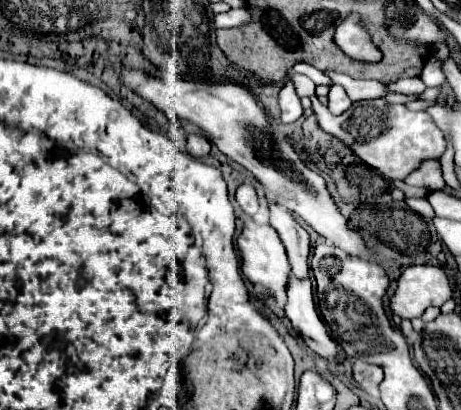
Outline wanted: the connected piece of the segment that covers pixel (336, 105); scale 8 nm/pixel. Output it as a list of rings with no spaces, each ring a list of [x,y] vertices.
[[[331,87],[327,97],[329,97],[327,109],[329,109],[331,113],[335,113],[335,115],[343,113],[343,111],[351,105],[351,99],[347,97],[347,93],[345,93],[345,89],[343,89],[343,87]]]

